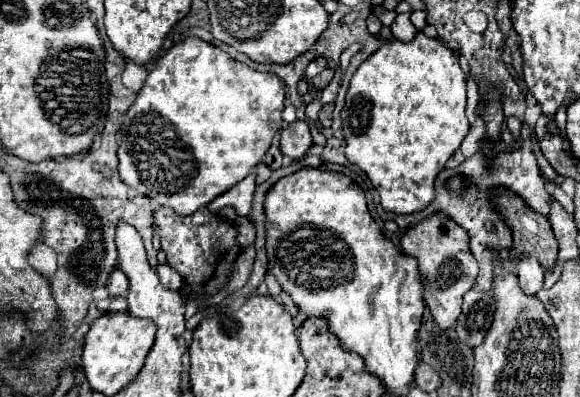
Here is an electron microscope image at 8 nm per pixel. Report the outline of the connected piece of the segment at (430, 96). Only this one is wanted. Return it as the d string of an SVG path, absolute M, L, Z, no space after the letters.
M424 33L416 35L410 43L398 39L386 41L354 73L342 109L342 129L348 161L368 175L386 211L416 213L426 209L436 197L436 175L456 153L470 129L466 117L466 75L458 57L440 39L430 39Z

